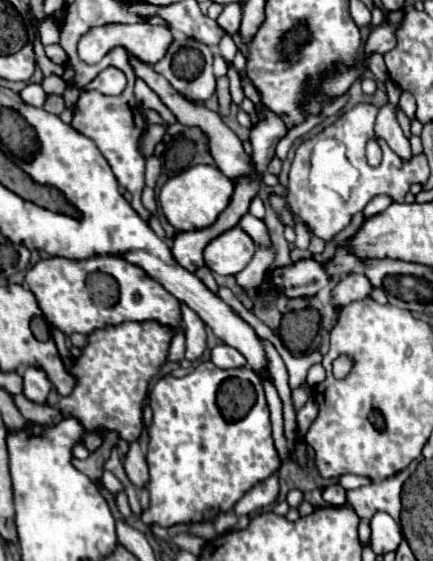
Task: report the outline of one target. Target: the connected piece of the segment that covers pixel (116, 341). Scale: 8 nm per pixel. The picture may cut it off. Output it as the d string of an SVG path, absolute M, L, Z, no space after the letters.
M155 321L123 323L117 327L97 329L89 335L89 345L71 367L77 385L69 397L63 397L59 409L65 417L75 417L85 427L85 447L95 451L103 437L95 431L117 431L121 439L135 441L143 429L143 405L149 379L157 373L167 357L173 331Z

